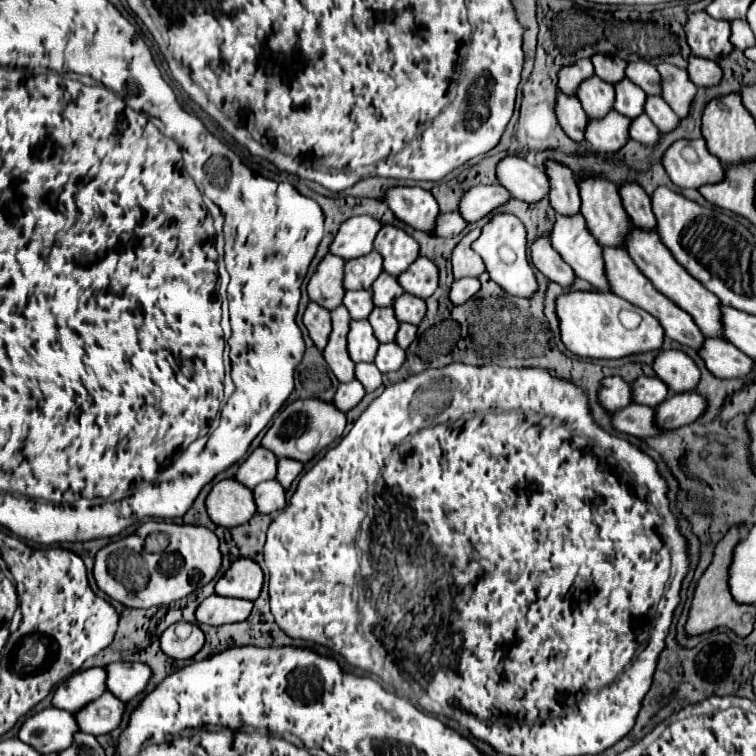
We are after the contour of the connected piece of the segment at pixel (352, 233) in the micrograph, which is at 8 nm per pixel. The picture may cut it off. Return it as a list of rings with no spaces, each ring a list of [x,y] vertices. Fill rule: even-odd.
[[[369,215],[351,217],[341,223],[333,243],[329,245],[329,253],[343,259],[361,257],[373,249],[373,239],[379,229],[381,223]]]

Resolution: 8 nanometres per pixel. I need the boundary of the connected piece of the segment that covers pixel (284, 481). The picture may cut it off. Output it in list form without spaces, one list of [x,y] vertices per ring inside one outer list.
[[[279,459],[277,461],[277,481],[285,487],[285,489],[289,489],[289,485],[293,483],[293,479],[301,473],[301,469],[303,469],[303,465],[299,463],[299,461],[293,461],[293,459]]]

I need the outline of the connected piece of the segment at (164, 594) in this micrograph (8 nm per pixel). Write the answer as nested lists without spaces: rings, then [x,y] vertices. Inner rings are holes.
[[[153,521],[153,531],[169,535],[169,547],[165,549],[163,557],[143,553],[145,537],[137,533],[105,545],[95,555],[93,577],[97,581],[97,587],[111,599],[123,603],[125,607],[149,609],[183,599],[195,589],[207,585],[219,573],[221,551],[219,551],[219,539],[215,537],[213,531],[197,525],[175,525],[175,523],[155,523],[155,521]],[[113,565],[119,567],[115,577],[111,575],[109,569]]]

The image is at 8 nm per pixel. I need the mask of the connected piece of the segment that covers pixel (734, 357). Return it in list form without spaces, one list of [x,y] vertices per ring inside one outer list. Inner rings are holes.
[[[705,337],[697,355],[705,361],[709,373],[719,379],[743,377],[749,373],[749,365],[753,365],[751,357],[745,357],[735,345],[719,337]]]

